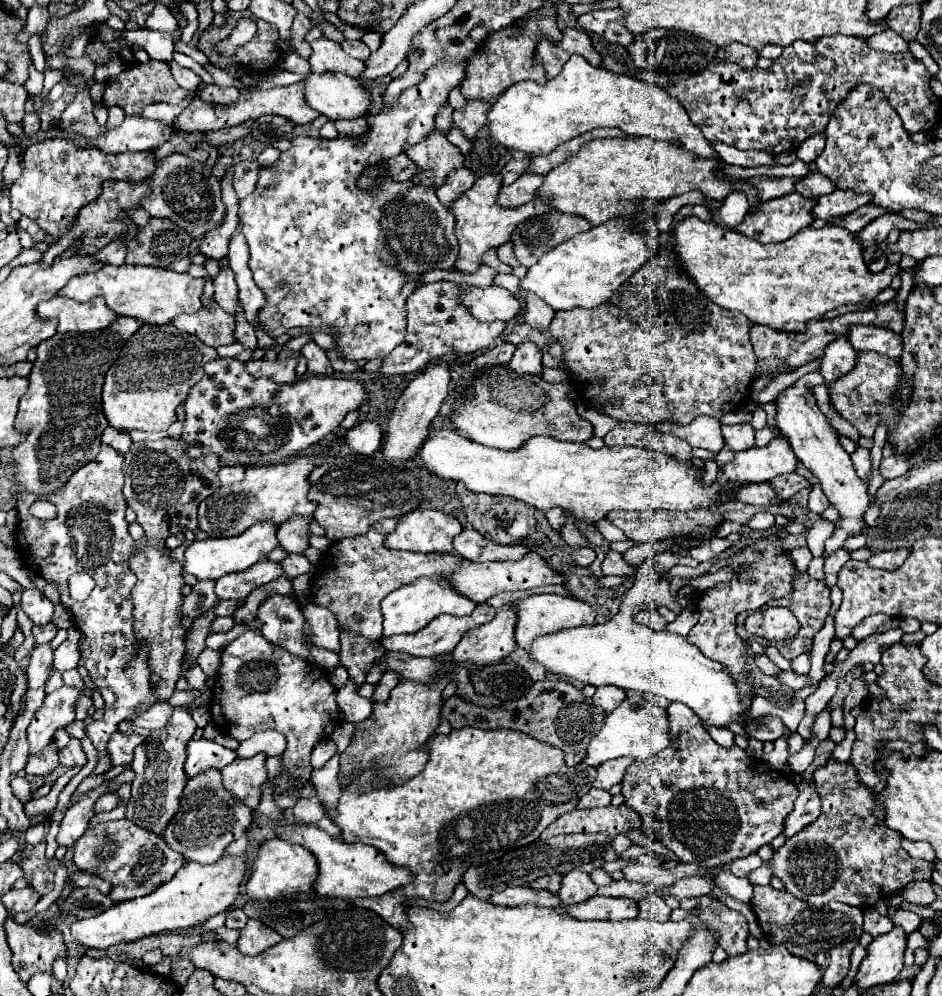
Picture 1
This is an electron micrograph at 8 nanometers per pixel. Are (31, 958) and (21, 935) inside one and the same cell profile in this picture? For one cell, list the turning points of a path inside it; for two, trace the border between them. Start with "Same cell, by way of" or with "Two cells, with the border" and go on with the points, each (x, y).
Same cell, by way of (27, 947)

